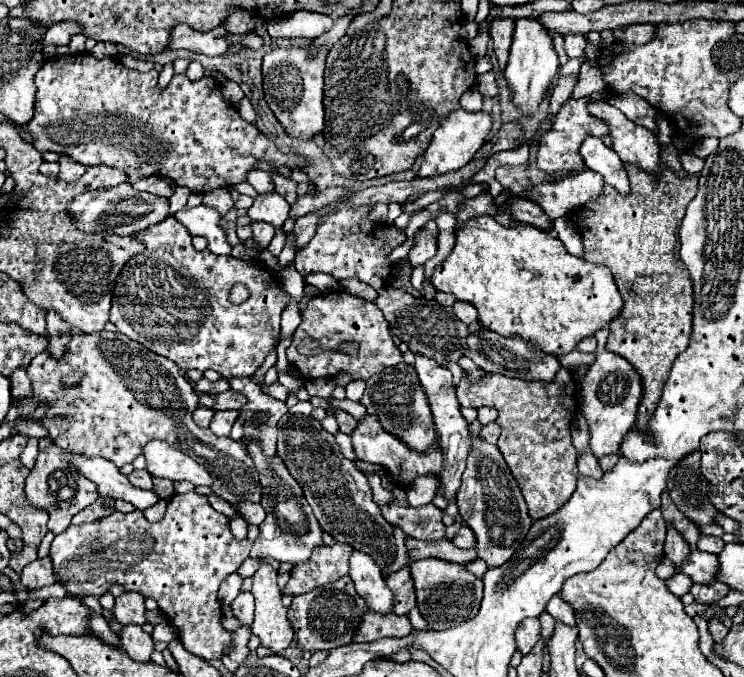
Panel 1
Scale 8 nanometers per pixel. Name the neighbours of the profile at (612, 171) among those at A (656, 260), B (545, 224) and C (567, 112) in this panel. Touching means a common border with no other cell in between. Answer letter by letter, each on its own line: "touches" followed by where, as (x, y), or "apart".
A: touches (628, 183)
B: apart
C: touches (579, 147)

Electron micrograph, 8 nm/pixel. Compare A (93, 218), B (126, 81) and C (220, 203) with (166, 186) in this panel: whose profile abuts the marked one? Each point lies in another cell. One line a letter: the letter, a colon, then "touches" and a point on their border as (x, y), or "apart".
A: touches (148, 192)
B: touches (157, 175)
C: apart

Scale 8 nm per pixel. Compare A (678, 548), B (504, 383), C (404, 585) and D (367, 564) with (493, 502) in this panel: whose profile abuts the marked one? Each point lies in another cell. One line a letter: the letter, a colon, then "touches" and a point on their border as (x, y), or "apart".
A: apart
B: touches (516, 480)
C: apart
D: apart

